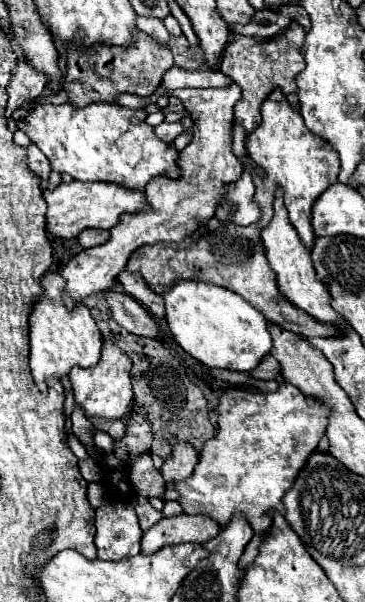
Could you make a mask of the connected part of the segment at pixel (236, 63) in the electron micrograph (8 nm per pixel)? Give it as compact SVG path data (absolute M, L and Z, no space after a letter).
M291 23L289 29L277 33L275 37L261 39L261 37L245 37L235 33L233 41L225 47L225 57L221 59L219 71L231 77L239 87L241 87L241 99L235 105L235 117L241 121L247 133L251 133L259 123L261 123L261 113L259 107L267 99L267 95L279 87L287 101L293 105L293 109L299 109L299 99L297 99L297 85L295 77L299 71L305 69L305 61L301 55L301 47L305 41L305 31L299 23Z

